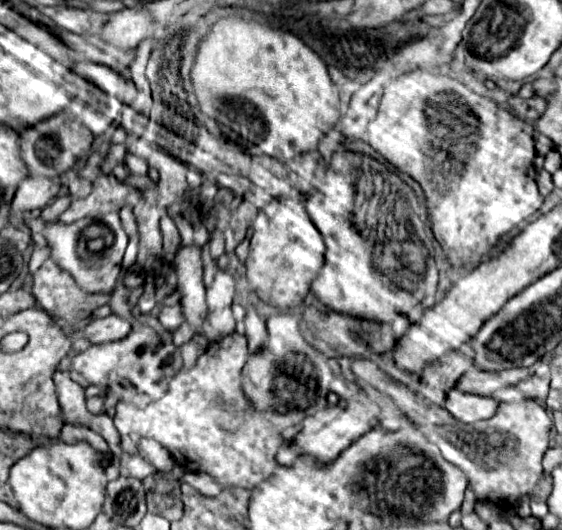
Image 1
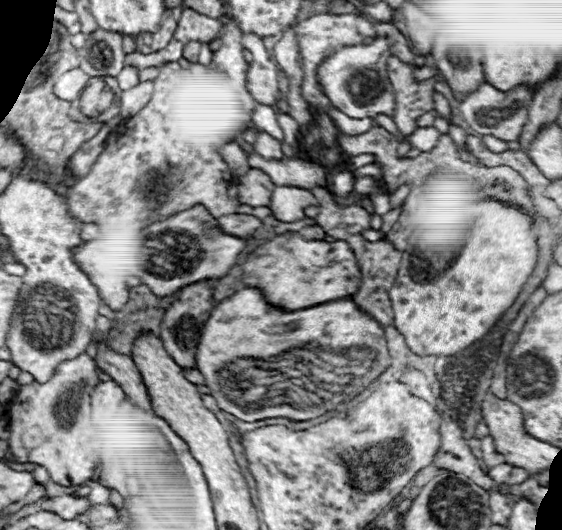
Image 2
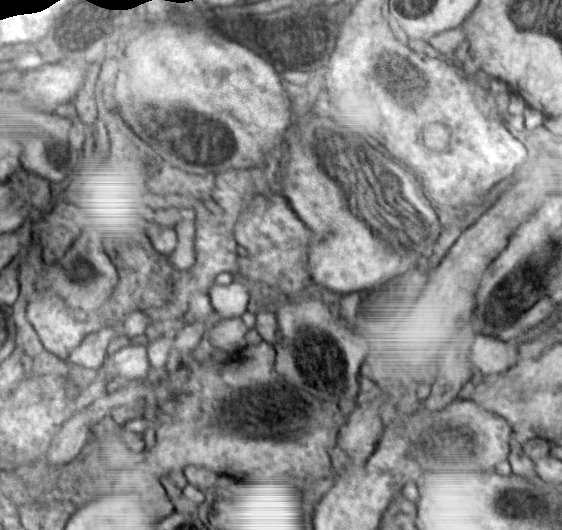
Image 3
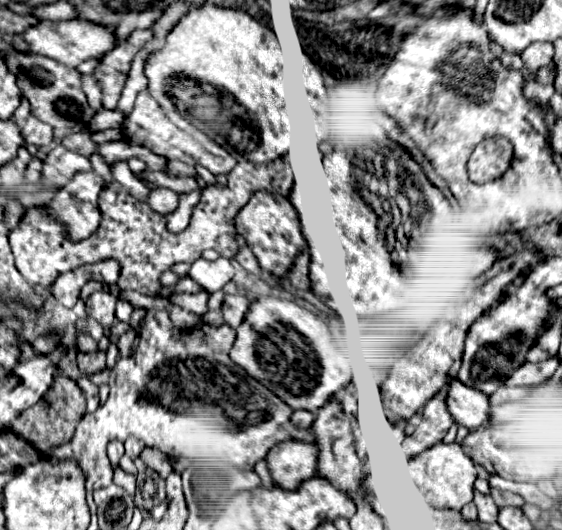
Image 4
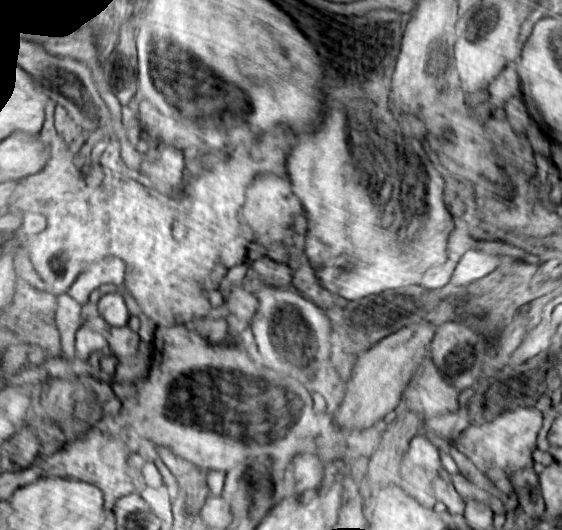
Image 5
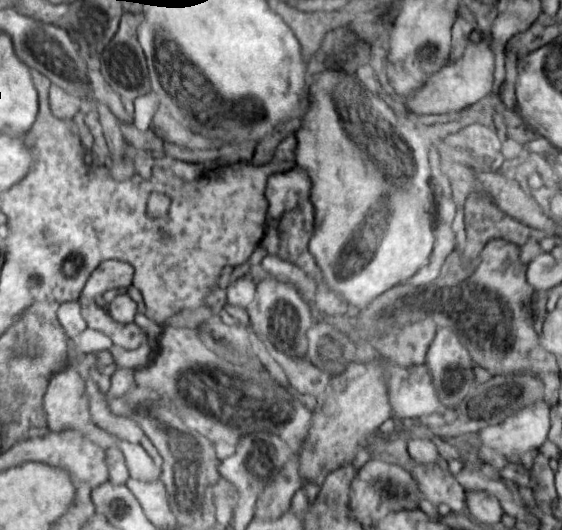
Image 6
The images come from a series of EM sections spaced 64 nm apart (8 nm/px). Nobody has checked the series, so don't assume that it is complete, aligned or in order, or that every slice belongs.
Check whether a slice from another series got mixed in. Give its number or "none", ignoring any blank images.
none

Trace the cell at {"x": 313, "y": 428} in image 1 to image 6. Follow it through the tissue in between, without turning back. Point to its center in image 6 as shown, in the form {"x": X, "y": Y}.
{"x": 276, "y": 499}

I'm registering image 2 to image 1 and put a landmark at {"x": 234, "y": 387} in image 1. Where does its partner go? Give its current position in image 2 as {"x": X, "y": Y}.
{"x": 184, "y": 193}

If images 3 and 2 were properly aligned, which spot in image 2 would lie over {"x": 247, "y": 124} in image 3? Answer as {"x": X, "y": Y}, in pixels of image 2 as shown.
{"x": 425, "y": 302}

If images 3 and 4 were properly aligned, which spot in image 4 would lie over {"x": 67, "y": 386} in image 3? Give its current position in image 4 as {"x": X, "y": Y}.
{"x": 38, "y": 319}

